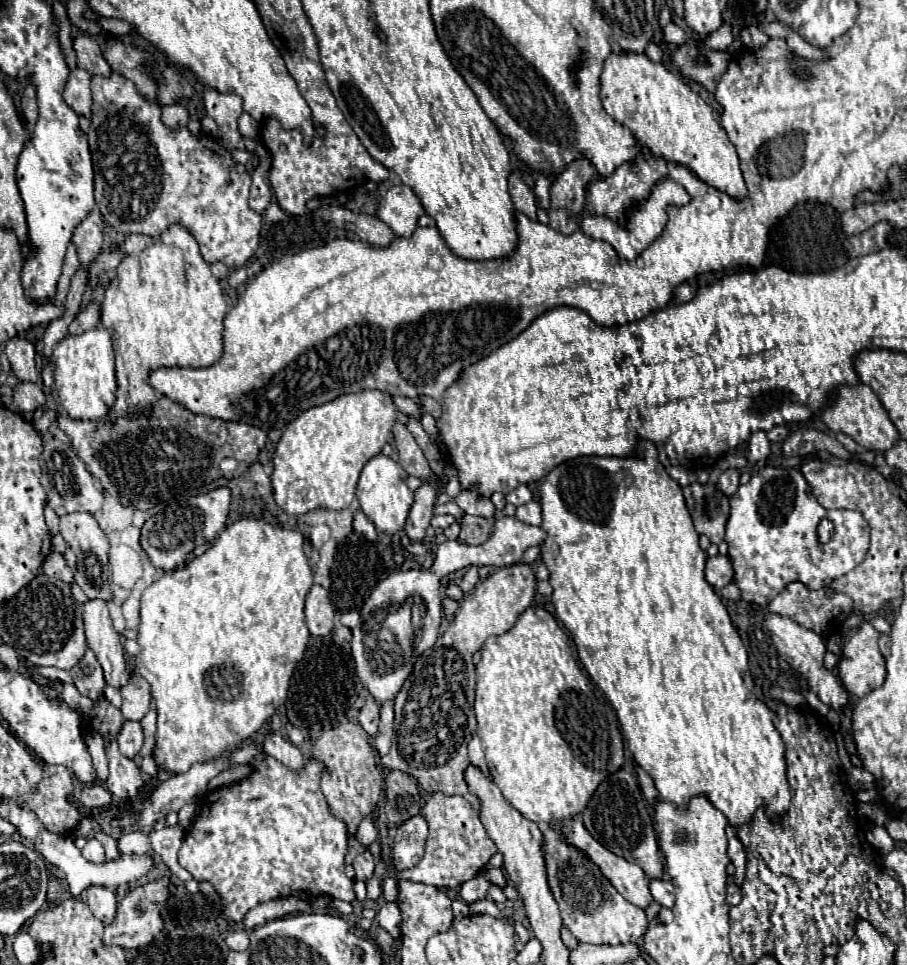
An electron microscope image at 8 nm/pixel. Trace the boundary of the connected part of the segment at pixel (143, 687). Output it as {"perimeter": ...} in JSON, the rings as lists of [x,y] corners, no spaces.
{"perimeter":[[[130,673],[130,681],[122,687],[122,715],[130,721],[140,721],[150,711],[150,685],[144,677]]]}

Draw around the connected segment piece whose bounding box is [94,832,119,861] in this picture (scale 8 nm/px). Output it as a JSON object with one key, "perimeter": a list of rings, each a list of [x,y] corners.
{"perimeter":[[[97,832],[94,838],[102,843],[105,849],[106,861],[113,861],[116,857],[118,857],[119,851],[117,848],[117,840],[103,832]]]}

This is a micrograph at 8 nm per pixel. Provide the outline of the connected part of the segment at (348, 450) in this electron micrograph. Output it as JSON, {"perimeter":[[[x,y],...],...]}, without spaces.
{"perimeter":[[[366,389],[340,395],[338,399],[312,407],[294,419],[282,433],[272,457],[272,489],[280,509],[288,515],[304,515],[314,509],[346,509],[356,491],[362,467],[378,455],[392,437],[396,407],[388,393]]]}

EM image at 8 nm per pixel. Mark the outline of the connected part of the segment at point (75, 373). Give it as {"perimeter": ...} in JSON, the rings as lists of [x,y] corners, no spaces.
{"perimeter":[[[102,327],[66,337],[54,349],[54,385],[62,407],[72,419],[104,419],[116,401],[116,373],[110,333]]]}

